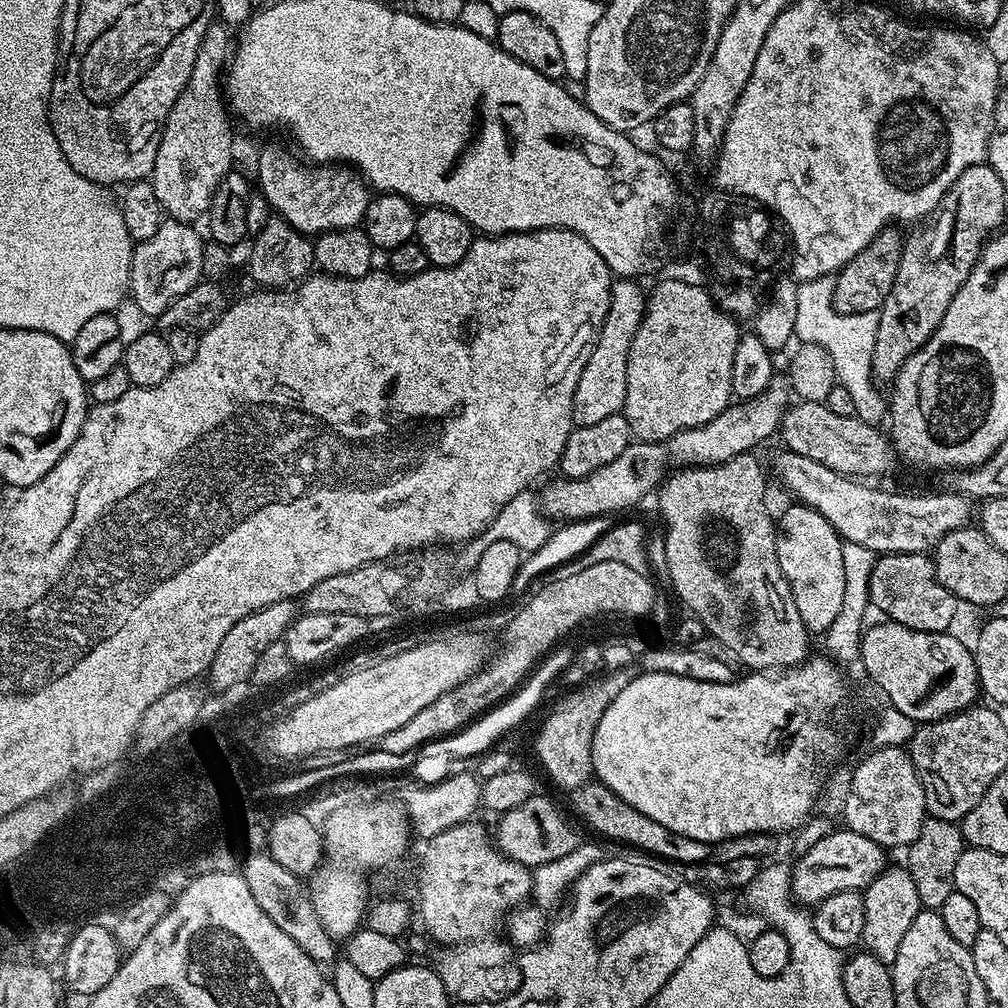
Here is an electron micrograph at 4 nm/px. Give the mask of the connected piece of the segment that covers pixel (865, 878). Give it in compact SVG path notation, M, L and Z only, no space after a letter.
M846 826L837 827L814 842L791 867L792 899L800 906L818 906L835 892L860 892L884 872L884 856L886 850L878 842L870 842L870 838L862 838L862 834L854 834Z

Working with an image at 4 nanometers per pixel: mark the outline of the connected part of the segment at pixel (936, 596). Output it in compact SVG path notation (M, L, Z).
M893 552L879 557L870 574L870 604L873 609L881 612L881 617L887 618L891 623L910 626L910 630L923 632L947 632L956 620L956 595L936 577L936 565L923 552Z

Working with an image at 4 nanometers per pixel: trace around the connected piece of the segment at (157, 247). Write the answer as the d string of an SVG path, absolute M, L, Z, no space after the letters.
M165 219L162 226L158 226L158 234L154 238L139 241L132 250L132 269L128 275L130 285L130 299L137 303L146 314L158 318L178 298L182 298L196 284L201 283L204 272L204 240L195 232L191 223Z

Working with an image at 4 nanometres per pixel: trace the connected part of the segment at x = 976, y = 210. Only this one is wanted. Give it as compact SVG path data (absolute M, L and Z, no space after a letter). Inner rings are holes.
M975 164L958 174L954 186L950 186L936 207L928 244L924 244L920 232L905 239L902 258L898 262L898 278L894 278L894 286L878 310L878 338L874 338L872 359L872 374L877 381L895 380L906 358L913 356L932 337L946 310L950 310L954 294L958 294L970 270L974 270L981 248L1003 222L1004 200L1006 193L991 164Z

